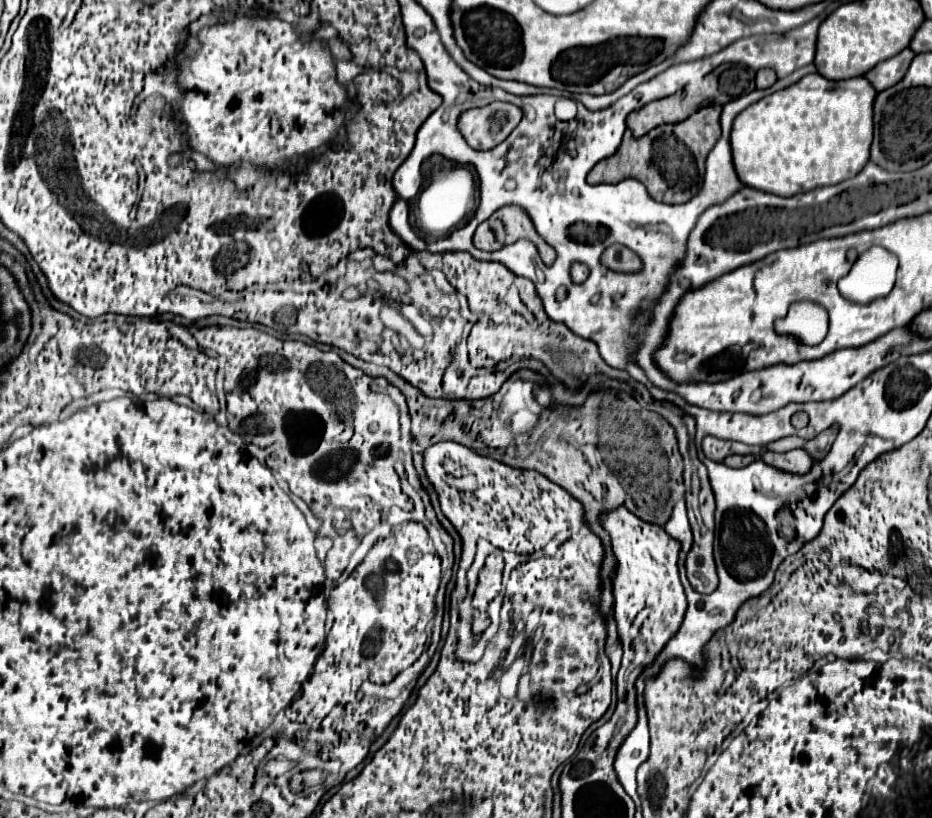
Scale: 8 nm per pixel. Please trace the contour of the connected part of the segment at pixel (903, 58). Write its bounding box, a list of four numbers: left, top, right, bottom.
[865,49,915,91]

